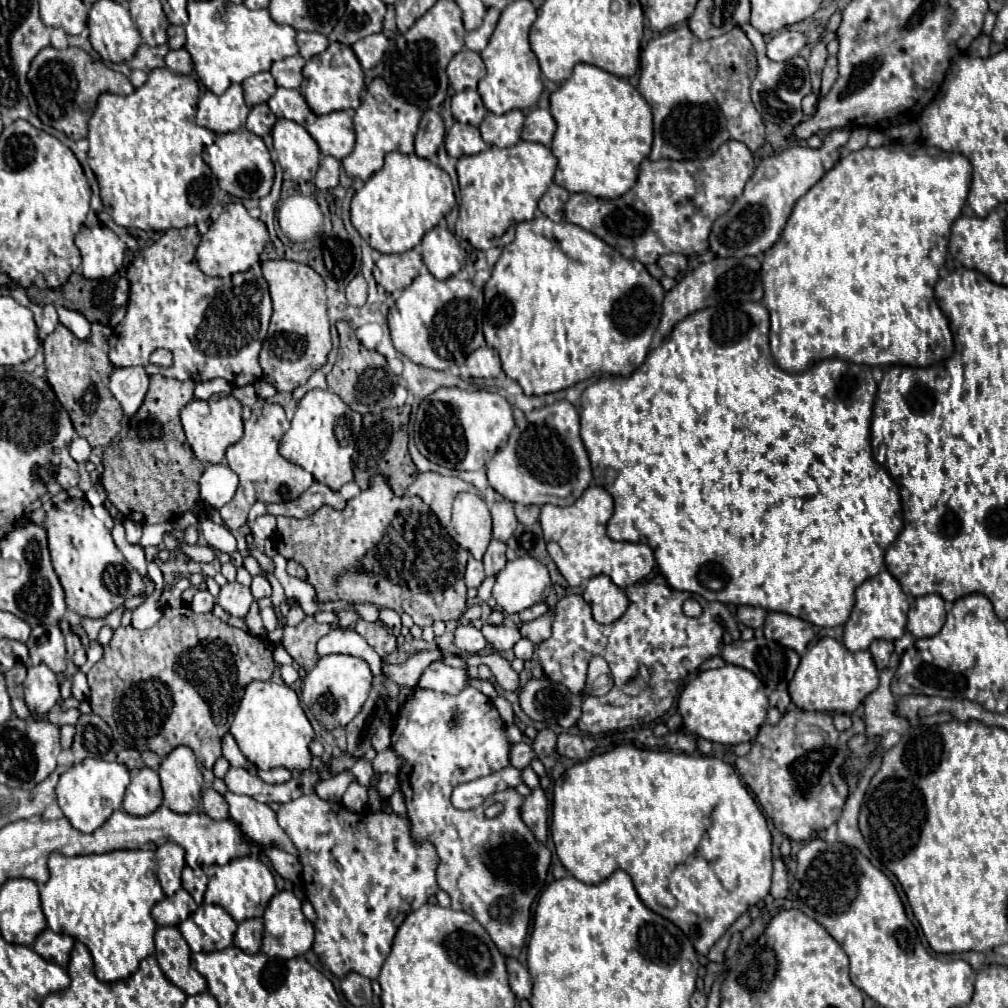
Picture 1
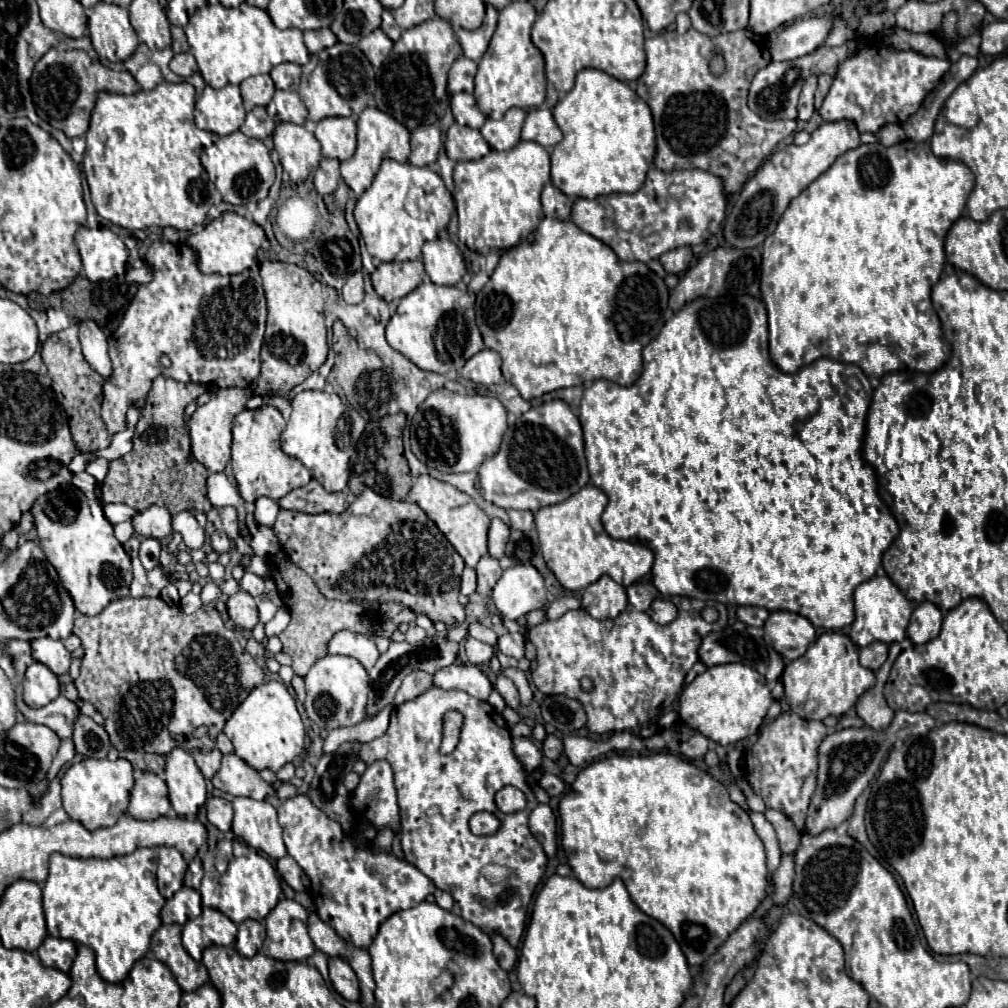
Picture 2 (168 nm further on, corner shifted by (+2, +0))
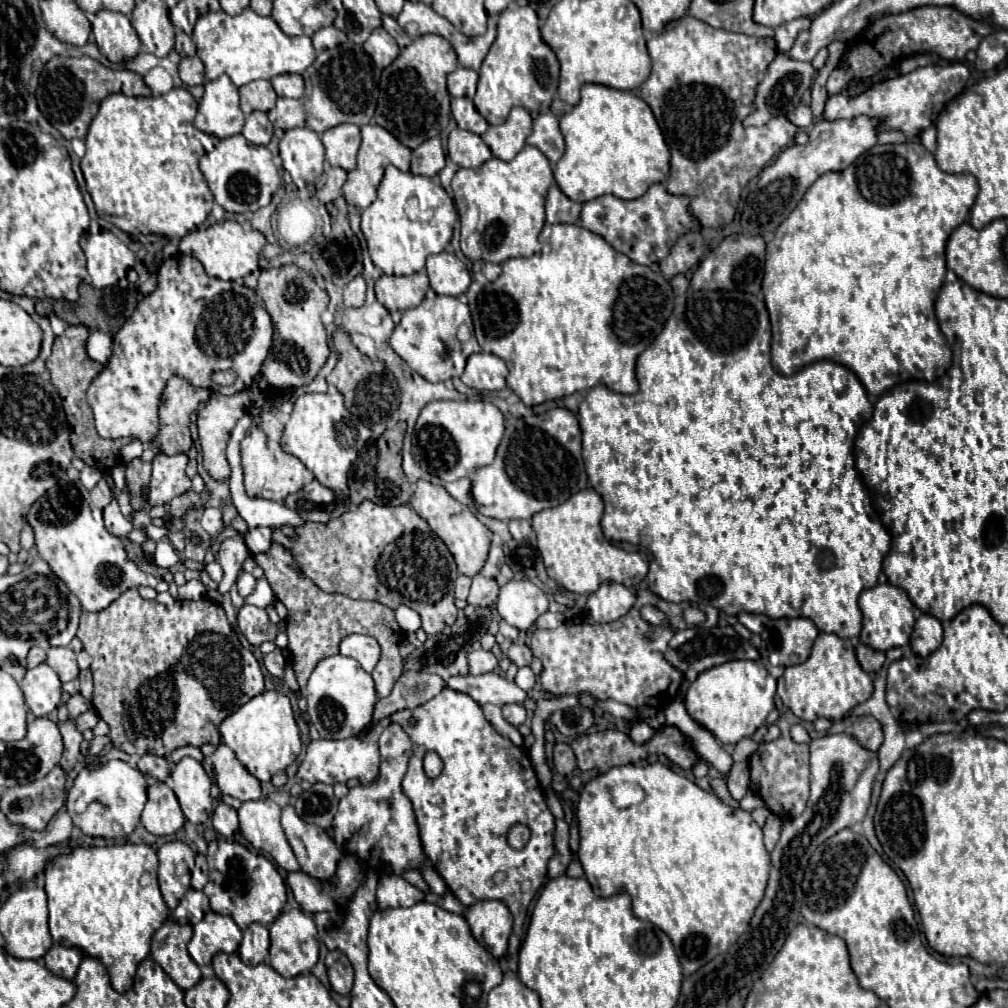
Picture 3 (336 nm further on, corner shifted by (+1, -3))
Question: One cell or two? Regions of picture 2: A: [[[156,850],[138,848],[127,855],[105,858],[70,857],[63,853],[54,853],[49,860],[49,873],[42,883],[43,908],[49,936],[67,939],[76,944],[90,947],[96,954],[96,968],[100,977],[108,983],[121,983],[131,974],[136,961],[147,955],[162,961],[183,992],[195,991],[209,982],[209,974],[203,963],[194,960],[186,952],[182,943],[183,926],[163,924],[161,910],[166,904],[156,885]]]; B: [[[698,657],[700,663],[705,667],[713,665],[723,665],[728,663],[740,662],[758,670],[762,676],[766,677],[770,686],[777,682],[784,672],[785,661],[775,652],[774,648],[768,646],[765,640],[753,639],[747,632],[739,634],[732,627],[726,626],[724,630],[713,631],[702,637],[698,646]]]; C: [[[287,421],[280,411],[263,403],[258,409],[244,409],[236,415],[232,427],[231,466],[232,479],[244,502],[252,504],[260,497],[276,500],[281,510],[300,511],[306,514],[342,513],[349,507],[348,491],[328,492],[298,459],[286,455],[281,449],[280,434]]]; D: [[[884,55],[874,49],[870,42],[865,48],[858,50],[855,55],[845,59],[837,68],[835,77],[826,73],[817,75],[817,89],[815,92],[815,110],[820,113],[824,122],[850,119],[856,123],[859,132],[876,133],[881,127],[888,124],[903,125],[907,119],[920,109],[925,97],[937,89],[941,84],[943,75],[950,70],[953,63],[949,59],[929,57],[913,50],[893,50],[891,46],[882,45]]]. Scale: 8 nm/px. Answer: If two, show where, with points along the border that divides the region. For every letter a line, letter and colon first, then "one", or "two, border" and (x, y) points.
A: two, border (163, 924), (150, 937), (150, 954)
B: one
C: two, border (312, 478), (303, 486), (293, 488), (276, 501)
D: two, border (833, 78), (826, 94), (817, 110)

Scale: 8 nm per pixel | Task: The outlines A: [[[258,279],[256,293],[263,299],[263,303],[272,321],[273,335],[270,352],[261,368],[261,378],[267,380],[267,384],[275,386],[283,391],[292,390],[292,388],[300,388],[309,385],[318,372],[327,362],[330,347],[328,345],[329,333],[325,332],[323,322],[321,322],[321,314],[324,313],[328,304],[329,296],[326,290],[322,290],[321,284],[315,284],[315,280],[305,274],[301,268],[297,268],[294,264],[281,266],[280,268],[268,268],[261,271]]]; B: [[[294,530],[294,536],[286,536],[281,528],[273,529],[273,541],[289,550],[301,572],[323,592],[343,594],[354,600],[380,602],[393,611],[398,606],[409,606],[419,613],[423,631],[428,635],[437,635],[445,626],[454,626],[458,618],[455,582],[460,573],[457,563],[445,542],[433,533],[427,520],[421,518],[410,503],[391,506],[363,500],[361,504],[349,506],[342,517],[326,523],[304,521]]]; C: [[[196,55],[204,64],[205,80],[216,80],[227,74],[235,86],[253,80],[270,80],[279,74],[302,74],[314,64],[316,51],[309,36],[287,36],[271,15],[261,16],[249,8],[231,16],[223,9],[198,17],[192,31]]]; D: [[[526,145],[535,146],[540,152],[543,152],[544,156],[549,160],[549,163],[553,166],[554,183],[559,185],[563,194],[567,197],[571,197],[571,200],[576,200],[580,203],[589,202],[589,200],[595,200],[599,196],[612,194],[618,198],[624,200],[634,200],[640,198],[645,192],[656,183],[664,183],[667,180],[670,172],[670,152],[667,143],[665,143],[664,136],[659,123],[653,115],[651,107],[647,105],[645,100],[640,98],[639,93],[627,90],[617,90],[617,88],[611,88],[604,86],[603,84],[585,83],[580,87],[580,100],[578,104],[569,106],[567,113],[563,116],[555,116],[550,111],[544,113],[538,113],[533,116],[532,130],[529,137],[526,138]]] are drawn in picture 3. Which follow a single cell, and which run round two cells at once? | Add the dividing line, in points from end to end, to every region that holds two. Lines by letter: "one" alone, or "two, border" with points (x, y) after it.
A: one
B: one
C: one
D: two, border (560, 117), (558, 121), (560, 132), (564, 138), (564, 151), (553, 166)

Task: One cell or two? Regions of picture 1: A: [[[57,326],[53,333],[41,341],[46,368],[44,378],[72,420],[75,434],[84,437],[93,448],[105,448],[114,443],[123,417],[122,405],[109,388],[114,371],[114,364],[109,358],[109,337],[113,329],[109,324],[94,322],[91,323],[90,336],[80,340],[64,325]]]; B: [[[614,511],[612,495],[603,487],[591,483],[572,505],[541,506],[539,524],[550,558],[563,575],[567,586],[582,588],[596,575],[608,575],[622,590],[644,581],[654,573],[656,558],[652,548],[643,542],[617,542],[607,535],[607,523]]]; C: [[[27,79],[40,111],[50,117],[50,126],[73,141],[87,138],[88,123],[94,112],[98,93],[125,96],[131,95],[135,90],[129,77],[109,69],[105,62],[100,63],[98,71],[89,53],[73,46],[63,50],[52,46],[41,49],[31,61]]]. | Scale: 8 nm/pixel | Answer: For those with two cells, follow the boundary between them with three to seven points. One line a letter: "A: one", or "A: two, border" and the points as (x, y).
A: one
B: one
C: one

